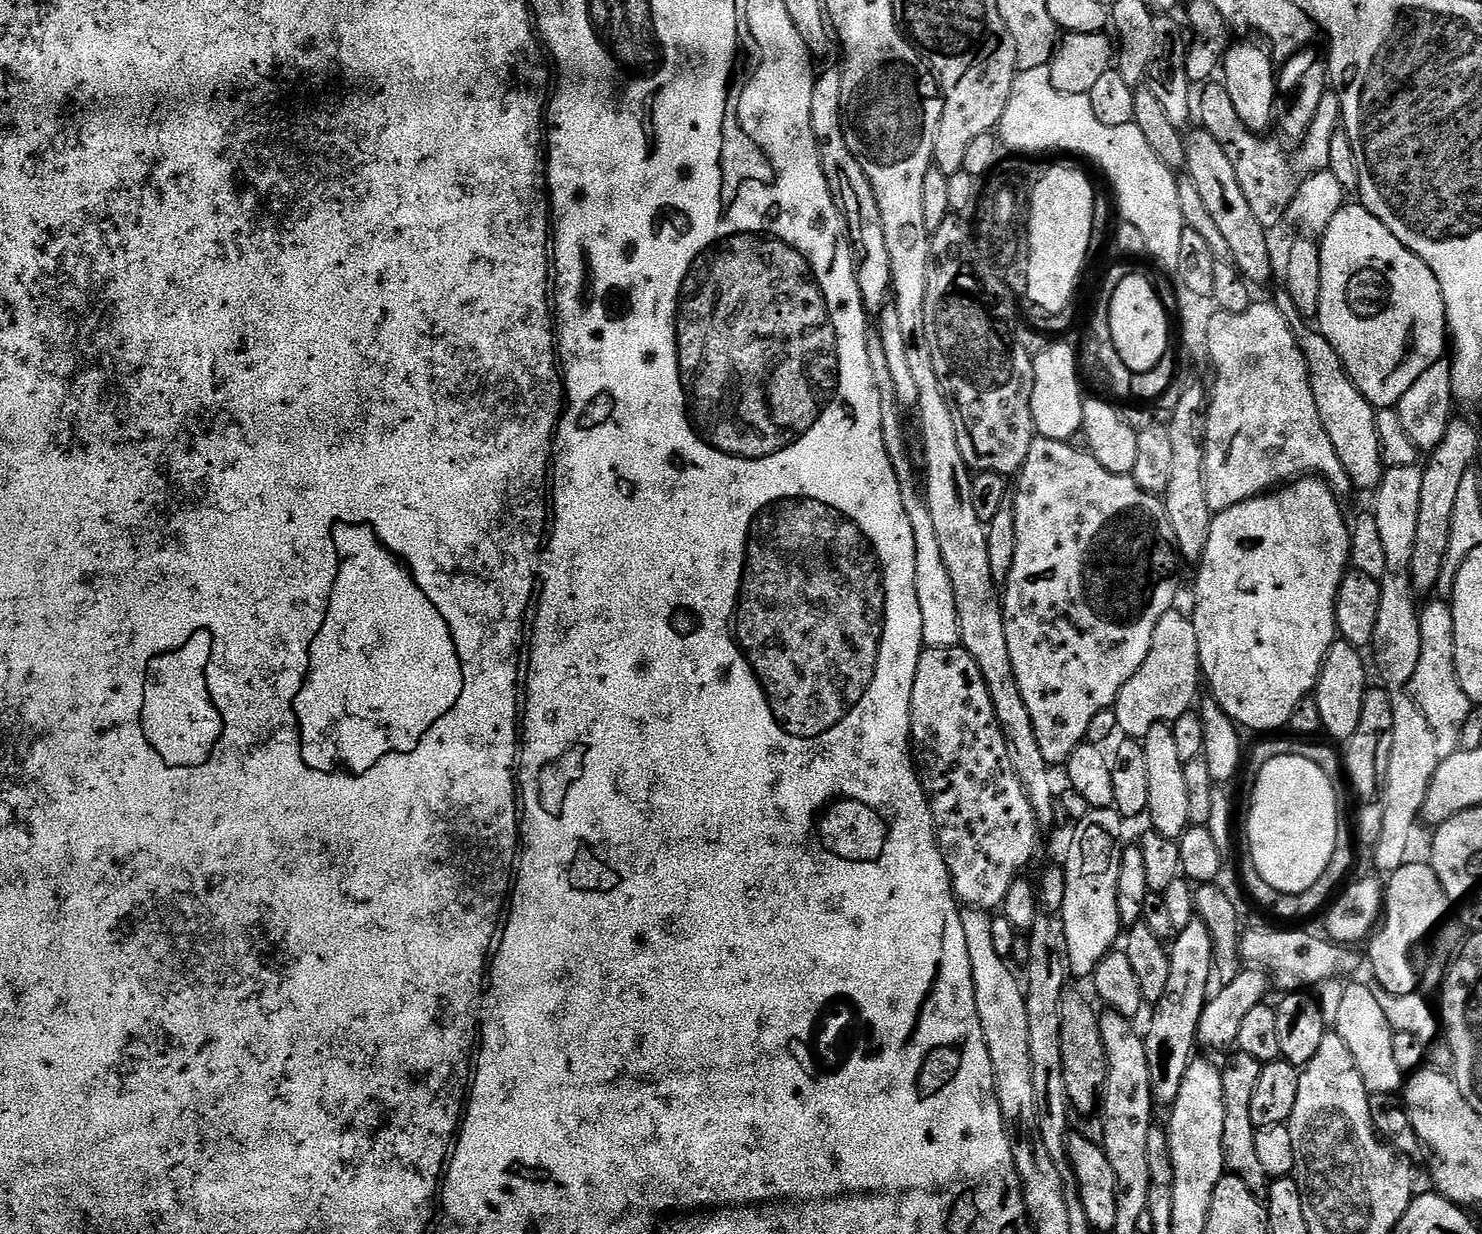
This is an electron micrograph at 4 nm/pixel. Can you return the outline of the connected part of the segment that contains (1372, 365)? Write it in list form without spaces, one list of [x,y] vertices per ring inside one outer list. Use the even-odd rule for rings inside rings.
[[[1359,202],[1345,203],[1344,207],[1338,210],[1338,214],[1334,214],[1334,219],[1331,220],[1330,226],[1326,226],[1318,243],[1322,258],[1322,298],[1315,319],[1318,321],[1320,332],[1328,339],[1330,346],[1334,346],[1334,350],[1338,350],[1354,386],[1372,403],[1372,407],[1377,410],[1391,409],[1402,398],[1402,394],[1406,394],[1406,390],[1410,390],[1410,386],[1414,386],[1416,379],[1425,370],[1430,370],[1430,366],[1434,366],[1434,362],[1445,359],[1446,345],[1449,343],[1450,337],[1446,306],[1442,298],[1442,290],[1438,286],[1438,278],[1434,278],[1430,266],[1426,266],[1426,262],[1422,262],[1422,258],[1418,258],[1409,248],[1402,246],[1402,242],[1398,242],[1398,238],[1394,238],[1394,234],[1390,234],[1390,230],[1386,230],[1386,226],[1382,226],[1382,222],[1378,218],[1374,218],[1374,214],[1370,214],[1370,210]]]

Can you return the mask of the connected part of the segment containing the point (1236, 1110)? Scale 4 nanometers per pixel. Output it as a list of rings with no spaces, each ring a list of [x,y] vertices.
[[[1236,1050],[1231,1053],[1225,1064],[1222,1064],[1220,1077],[1224,1087],[1224,1105],[1226,1106],[1226,1122],[1222,1130],[1222,1146],[1224,1147],[1224,1163],[1227,1171],[1242,1178],[1246,1186],[1258,1197],[1268,1195],[1270,1179],[1258,1158],[1255,1146],[1256,1124],[1250,1118],[1250,1098],[1254,1094],[1254,1086],[1258,1086],[1258,1074],[1262,1067],[1261,1061],[1250,1058],[1250,1054]]]

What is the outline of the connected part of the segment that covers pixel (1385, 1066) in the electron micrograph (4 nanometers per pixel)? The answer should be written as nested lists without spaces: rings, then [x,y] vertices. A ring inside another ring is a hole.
[[[1349,983],[1342,994],[1342,1006],[1338,1009],[1334,1032],[1342,1038],[1342,1042],[1346,1042],[1350,1054],[1354,1054],[1356,1068],[1362,1074],[1369,1093],[1399,1093],[1406,1083],[1406,1074],[1398,1070],[1394,1059],[1393,1031],[1393,1026],[1384,1013],[1384,1007],[1378,1002],[1376,992],[1364,984]]]

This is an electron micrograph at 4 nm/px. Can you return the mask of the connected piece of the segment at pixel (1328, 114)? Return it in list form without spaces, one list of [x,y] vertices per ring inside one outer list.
[[[1208,82],[1199,89],[1198,120],[1203,128],[1214,134],[1218,146],[1226,150],[1226,158],[1230,158],[1230,163],[1234,165],[1234,174],[1238,174],[1242,194],[1246,194],[1246,202],[1249,203],[1254,218],[1262,222],[1265,230],[1272,230],[1283,216],[1285,219],[1289,215],[1300,183],[1307,176],[1327,169],[1330,162],[1330,141],[1334,139],[1334,134],[1342,124],[1340,94],[1335,90],[1325,93],[1307,135],[1299,141],[1300,149],[1296,152],[1296,160],[1288,157],[1287,150],[1278,141],[1267,140],[1267,135],[1251,132],[1245,126],[1242,118],[1238,118],[1234,102],[1230,102],[1230,94],[1225,90],[1223,83]]]

